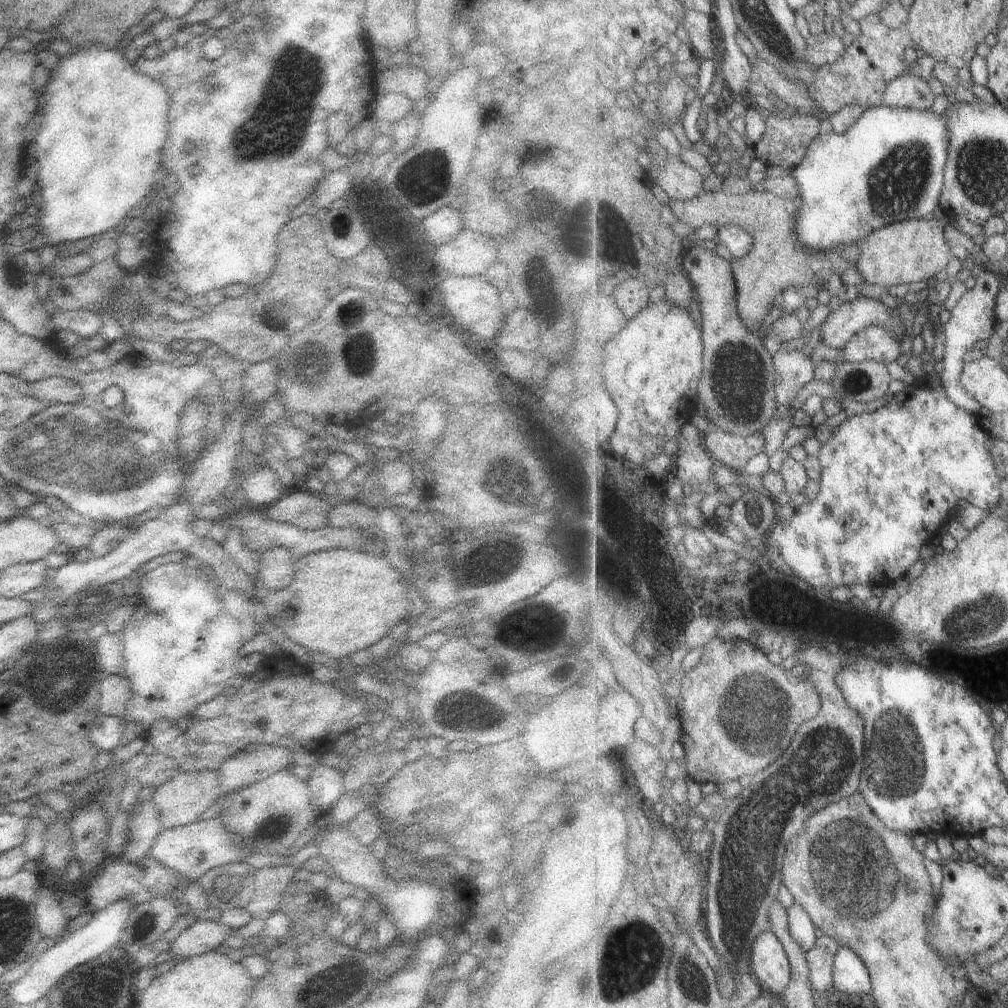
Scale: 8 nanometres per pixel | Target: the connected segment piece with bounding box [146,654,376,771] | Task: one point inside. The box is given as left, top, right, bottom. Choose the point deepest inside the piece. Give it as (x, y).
(282, 699)

